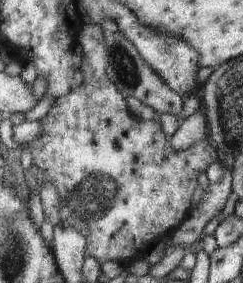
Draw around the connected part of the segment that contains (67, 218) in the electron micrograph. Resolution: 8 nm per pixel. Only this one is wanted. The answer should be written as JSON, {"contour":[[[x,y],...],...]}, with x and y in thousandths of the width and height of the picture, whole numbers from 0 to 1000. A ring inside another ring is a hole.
{"contour":[[[362,81],[329,117],[342,216],[329,244],[370,244],[325,307],[239,343],[206,392],[173,417],[173,477],[99,512],[132,548],[140,601],[177,604],[177,647],[206,640],[247,696],[239,760],[255,784],[296,795],[350,845],[350,908],[387,908],[412,936],[477,922],[519,940],[588,915],[601,898],[667,852],[667,830],[733,809],[790,731],[790,682],[807,661],[807,611],[872,587],[881,527],[856,505],[856,481],[798,505],[757,534],[708,519],[704,488],[675,477],[667,435],[646,413],[593,428],[551,413],[490,307],[428,258],[436,173],[420,95]]]}

